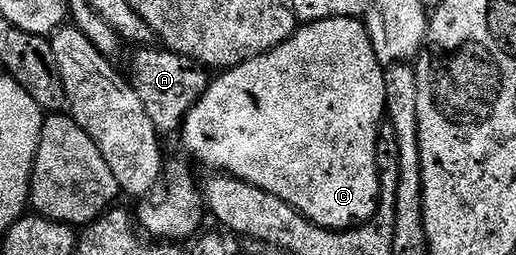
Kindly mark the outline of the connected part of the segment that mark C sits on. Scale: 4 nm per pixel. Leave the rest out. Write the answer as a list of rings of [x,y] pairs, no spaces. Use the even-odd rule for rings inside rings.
[[[351,16],[349,18],[320,18],[317,22],[304,22],[297,29],[295,34],[290,35],[282,44],[278,44],[273,50],[268,50],[264,54],[260,54],[257,58],[252,58],[248,62],[244,62],[241,66],[233,66],[225,69],[223,72],[209,81],[206,92],[194,104],[194,108],[189,110],[188,115],[184,117],[182,129],[184,129],[184,142],[192,150],[208,150],[208,162],[212,168],[219,168],[221,171],[229,174],[235,174],[237,178],[244,179],[245,182],[254,184],[258,188],[262,188],[266,192],[270,192],[274,196],[278,196],[283,202],[288,202],[296,210],[300,211],[305,218],[308,218],[317,226],[324,226],[328,230],[350,230],[353,226],[361,226],[363,222],[368,222],[376,215],[376,207],[380,204],[380,165],[376,163],[376,147],[380,140],[380,127],[386,118],[386,80],[384,79],[385,67],[378,60],[378,56],[372,47],[372,41],[368,35],[368,27],[359,17]]]

